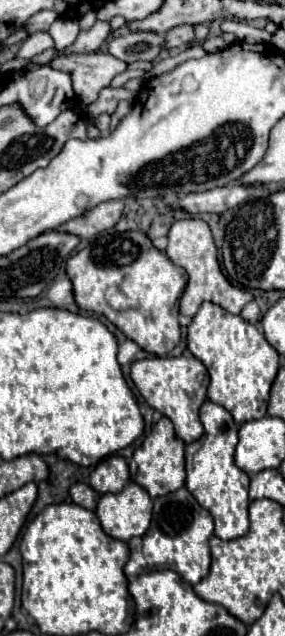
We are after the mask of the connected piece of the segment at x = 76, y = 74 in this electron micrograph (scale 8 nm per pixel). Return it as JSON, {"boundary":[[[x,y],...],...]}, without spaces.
{"boundary":[[[88,53],[88,55],[62,55],[50,63],[50,67],[68,71],[76,95],[84,105],[90,105],[100,95],[100,89],[110,87],[110,81],[128,69],[124,61],[116,61],[110,53]]]}

